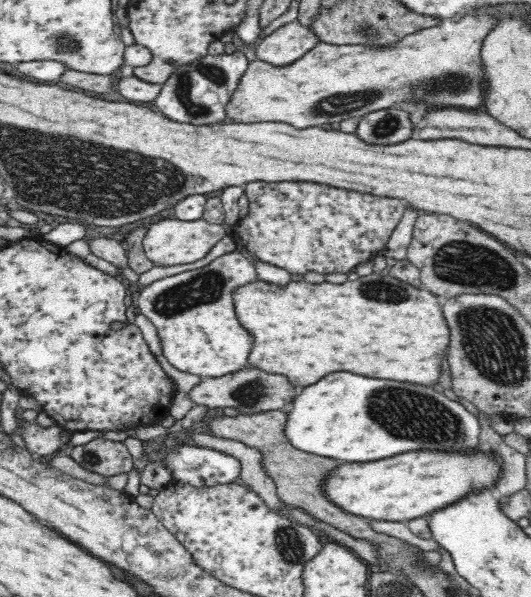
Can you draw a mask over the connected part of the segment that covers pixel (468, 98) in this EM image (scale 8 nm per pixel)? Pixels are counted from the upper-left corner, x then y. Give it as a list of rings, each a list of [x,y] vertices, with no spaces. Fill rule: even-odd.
[[[464,16],[460,22],[450,22],[450,20],[444,20],[440,26],[434,26],[434,28],[428,28],[428,30],[422,30],[422,32],[416,32],[409,34],[399,40],[393,47],[380,47],[374,49],[365,47],[362,45],[333,45],[320,41],[312,50],[309,50],[302,56],[292,62],[292,64],[286,66],[274,66],[269,62],[264,62],[259,58],[255,58],[248,62],[248,66],[244,71],[244,74],[238,80],[238,86],[236,90],[230,96],[230,100],[226,102],[226,108],[224,113],[228,120],[234,123],[260,123],[260,122],[285,122],[286,124],[295,126],[299,129],[305,129],[308,127],[321,127],[322,124],[332,124],[332,122],[340,122],[346,120],[346,118],[352,118],[352,116],[362,117],[365,114],[390,108],[394,102],[414,102],[416,98],[426,102],[428,106],[460,106],[460,108],[478,108],[484,100],[484,74],[482,74],[482,60],[480,60],[480,42],[486,38],[486,34],[494,28],[494,18],[492,16]]]

